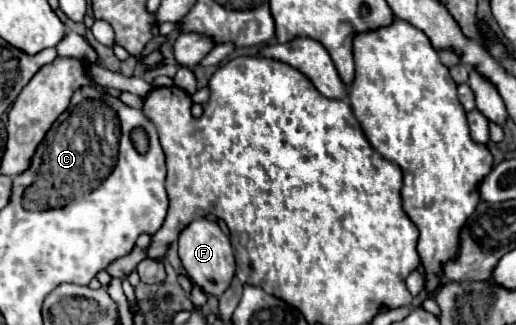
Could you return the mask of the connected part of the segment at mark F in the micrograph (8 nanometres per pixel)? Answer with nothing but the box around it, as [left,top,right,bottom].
[178,219,234,297]

